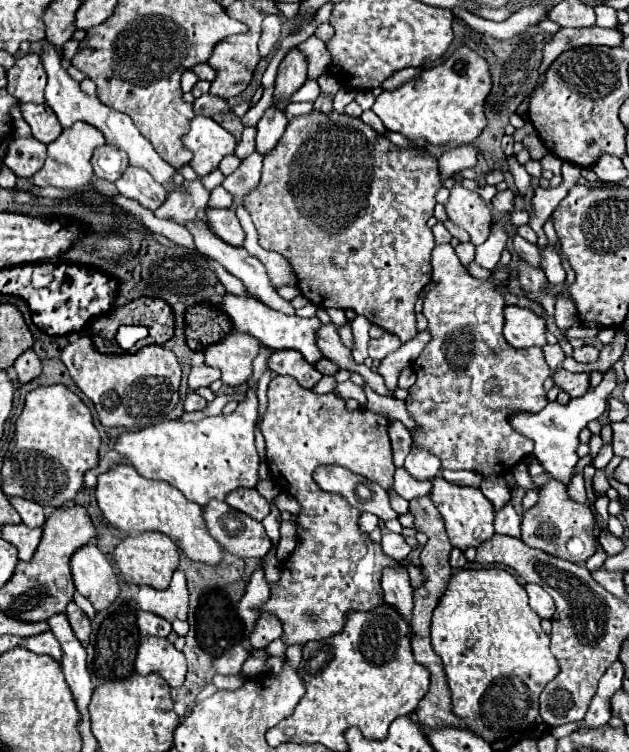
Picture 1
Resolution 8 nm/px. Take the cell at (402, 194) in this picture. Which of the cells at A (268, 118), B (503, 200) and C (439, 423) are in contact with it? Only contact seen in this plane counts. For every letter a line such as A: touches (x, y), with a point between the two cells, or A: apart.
A: touches (278, 140)
B: apart
C: touches (431, 262)

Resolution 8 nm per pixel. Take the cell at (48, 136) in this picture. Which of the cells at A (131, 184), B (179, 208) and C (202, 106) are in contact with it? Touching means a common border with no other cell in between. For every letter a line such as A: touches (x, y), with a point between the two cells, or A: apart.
A: apart
B: apart
C: apart

